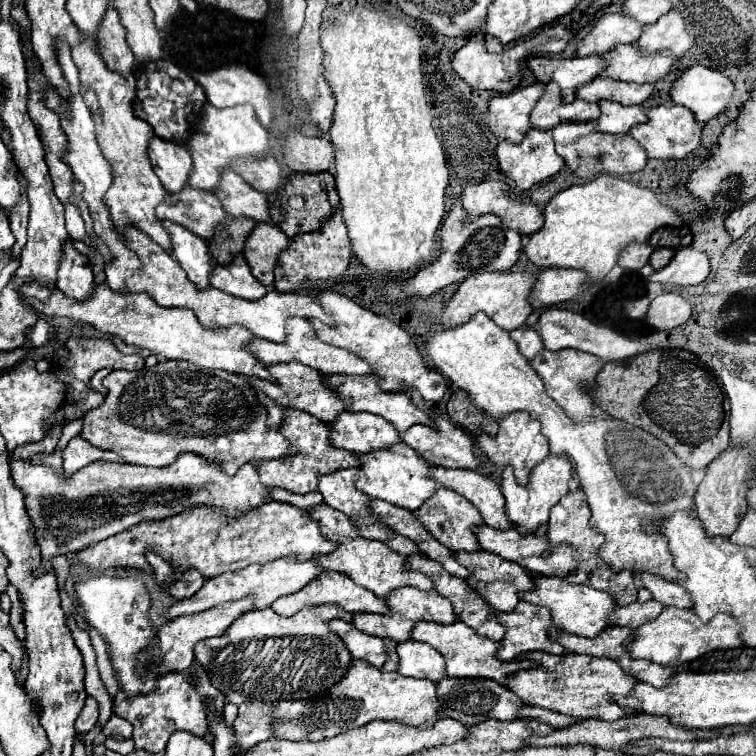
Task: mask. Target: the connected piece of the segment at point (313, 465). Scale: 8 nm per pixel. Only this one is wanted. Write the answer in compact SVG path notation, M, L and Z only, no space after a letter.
M295 412L295 416L291 416L291 420L287 420L287 424L283 424L281 434L287 440L291 440L291 456L285 456L279 460L269 460L267 464L259 464L259 476L261 476L263 484L267 484L267 486L285 488L295 494L307 494L307 492L317 490L319 476L361 466L357 454L343 450L343 448L335 448L329 442L327 424L319 424L319 420L315 420L313 416L303 416L301 412Z

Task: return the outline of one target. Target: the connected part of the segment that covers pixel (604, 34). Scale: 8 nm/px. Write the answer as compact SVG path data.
M607 14L595 28L579 42L577 56L605 54L619 44L633 44L639 40L643 26L625 14Z

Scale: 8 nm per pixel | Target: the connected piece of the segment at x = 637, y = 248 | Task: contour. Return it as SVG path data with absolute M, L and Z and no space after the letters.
M631 244L631 248L625 248L621 252L619 266L627 270L641 270L649 262L651 254L653 254L653 248L649 244Z

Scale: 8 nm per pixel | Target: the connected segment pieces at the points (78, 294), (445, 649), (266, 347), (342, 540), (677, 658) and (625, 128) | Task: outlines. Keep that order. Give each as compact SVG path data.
M67 240L67 256L59 268L57 288L75 300L87 300L95 292L91 262L87 256L79 254Z
M421 622L421 624L415 624L413 628L413 640L417 642L425 642L429 646L433 646L435 650L439 650L445 658L445 670L447 670L447 676L451 678L491 678L499 684L507 684L509 678L513 674L517 674L519 670L529 670L529 668L539 668L537 662L529 662L529 660L515 660L515 662L505 662L505 660L499 660L497 658L497 642L485 638L485 636L479 636L473 628L469 628L467 624L463 622L455 622L455 624L449 624L449 626L443 626L443 624L435 624L435 622Z
M297 316L293 320L287 320L285 344L275 344L275 342L255 338L255 340L251 340L251 352L255 352L259 356L259 360L263 360L269 366L279 364L279 362L301 362L305 366L311 366L311 368L323 372L323 374L375 374L371 364L367 364L363 358L359 358L343 348L321 342L319 336L315 334L313 326L307 320L297 318Z
M321 504L319 508L309 510L309 516L313 520L319 520L319 524L323 524L323 536L327 540L335 540L339 544L339 548L335 552L325 554L325 556L319 558L319 562L327 570L347 574L349 578L353 578L357 584L371 590L379 598L387 598L393 590L399 590L399 588L405 588L405 586L413 586L413 588L419 588L423 592L431 592L435 588L433 582L427 576L407 568L407 558L401 556L399 552L391 550L385 542L363 538L359 534L359 528L353 524L353 520L347 518L343 512L335 512L327 504Z
M667 606L651 624L643 624L643 628L635 630L635 642L629 646L629 652L633 658L645 658L663 666L681 666L685 662L701 658L709 650L727 650L741 646L741 632L743 626L729 612L719 612L709 622L701 622L693 610Z
M601 100L601 116L597 118L599 132L607 134L627 134L631 126L647 122L647 112L643 106L621 106L611 100Z

